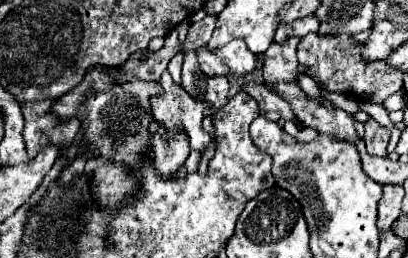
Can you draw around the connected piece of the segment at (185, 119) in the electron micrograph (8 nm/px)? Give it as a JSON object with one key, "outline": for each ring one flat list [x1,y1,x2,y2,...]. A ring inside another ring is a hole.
{"outline":[[168,70,162,72,158,84,162,86,162,94,150,98,152,116,168,130,182,128,190,136,190,146,202,152,202,148,212,140,212,136,202,128,208,104,192,98,182,86,174,84]]}

